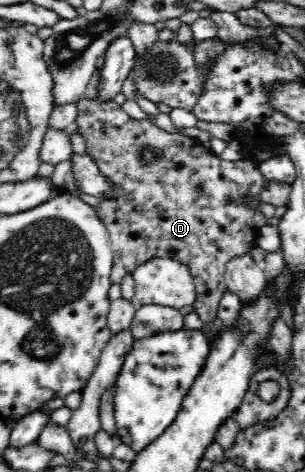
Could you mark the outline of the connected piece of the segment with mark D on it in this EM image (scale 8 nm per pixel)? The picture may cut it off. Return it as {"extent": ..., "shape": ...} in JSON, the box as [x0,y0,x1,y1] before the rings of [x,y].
{"extent":[74,99,265,325],"shape":[[[82,99],[76,103],[78,116],[74,123],[74,133],[78,133],[82,136],[85,142],[85,154],[94,160],[94,164],[98,166],[98,170],[102,172],[102,175],[108,178],[112,191],[106,193],[104,197],[97,197],[98,205],[92,206],[98,214],[98,218],[104,224],[104,229],[108,230],[108,242],[112,248],[112,271],[110,273],[110,283],[120,283],[123,277],[128,274],[133,274],[137,267],[140,267],[143,263],[146,263],[152,258],[170,258],[181,261],[184,265],[188,266],[190,273],[193,277],[195,290],[197,293],[195,299],[195,311],[200,317],[200,320],[204,324],[208,325],[214,318],[218,316],[219,312],[219,301],[226,291],[227,287],[224,285],[224,269],[226,263],[230,259],[240,257],[241,255],[248,254],[248,251],[252,249],[255,243],[257,228],[254,226],[254,213],[256,207],[260,210],[262,201],[259,199],[260,192],[263,190],[265,179],[260,170],[258,170],[258,163],[253,162],[250,159],[241,159],[236,161],[223,160],[221,157],[218,158],[210,149],[206,148],[203,143],[194,137],[188,135],[181,135],[180,133],[168,133],[164,128],[156,126],[152,121],[148,119],[133,119],[129,117],[114,101],[112,102],[96,102],[96,100]]]}

